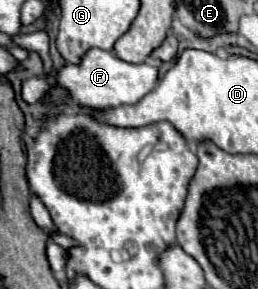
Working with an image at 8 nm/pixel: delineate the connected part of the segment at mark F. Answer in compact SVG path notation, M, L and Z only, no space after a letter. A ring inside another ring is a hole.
M93 48L85 54L81 64L65 64L57 76L57 82L65 86L75 104L85 108L115 108L121 104L137 104L147 92L157 86L159 70L149 64L129 64L117 58L113 52Z

